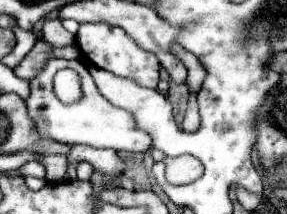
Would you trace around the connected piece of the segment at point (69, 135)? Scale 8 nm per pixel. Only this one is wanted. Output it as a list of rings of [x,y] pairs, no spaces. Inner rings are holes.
[[[50,59],[44,67],[42,73],[38,73],[38,77],[34,77],[30,81],[32,93],[26,99],[28,105],[28,113],[32,117],[32,121],[38,125],[38,129],[46,135],[50,135],[54,141],[60,143],[70,143],[70,145],[90,145],[90,147],[108,147],[108,149],[116,149],[116,151],[134,151],[134,153],[144,153],[152,147],[152,139],[146,131],[140,131],[136,127],[136,121],[131,113],[110,105],[98,91],[96,85],[92,81],[92,75],[88,73],[86,65],[82,61],[66,61],[66,59]],[[62,67],[70,67],[74,71],[78,71],[80,79],[82,79],[82,93],[84,97],[74,103],[74,105],[64,105],[58,101],[58,97],[52,91],[52,77],[56,75],[58,69]]]

